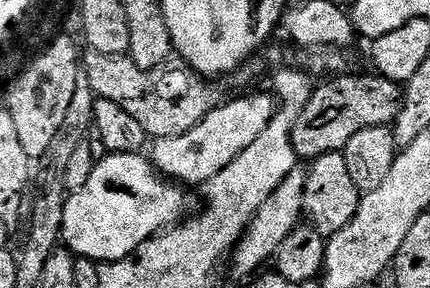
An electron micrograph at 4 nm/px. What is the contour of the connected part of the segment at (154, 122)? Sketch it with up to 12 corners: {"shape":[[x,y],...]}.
{"shape":[[83,55],[90,88],[149,139],[190,132],[218,105],[191,69]]}

